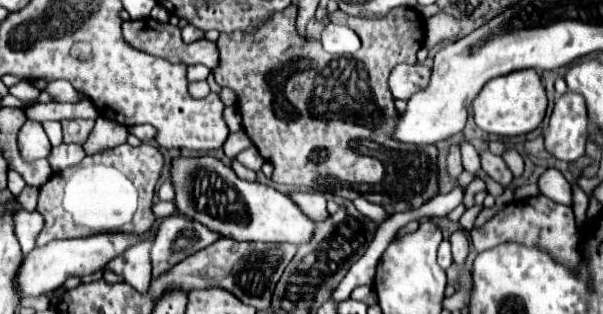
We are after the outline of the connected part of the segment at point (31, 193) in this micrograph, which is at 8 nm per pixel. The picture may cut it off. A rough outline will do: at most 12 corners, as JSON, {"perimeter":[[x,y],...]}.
{"perimeter":[[25,187],[17,197],[19,205],[27,211],[35,211],[37,187]]}

